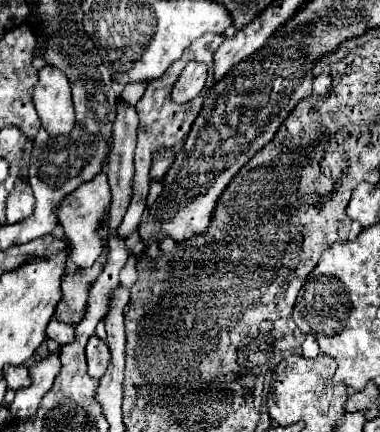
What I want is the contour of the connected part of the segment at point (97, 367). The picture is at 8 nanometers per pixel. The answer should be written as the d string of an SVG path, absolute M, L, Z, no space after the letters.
M90 336L88 344L86 344L86 360L88 360L88 374L92 378L100 378L104 376L104 370L110 362L110 352L104 340L100 340L98 336Z

